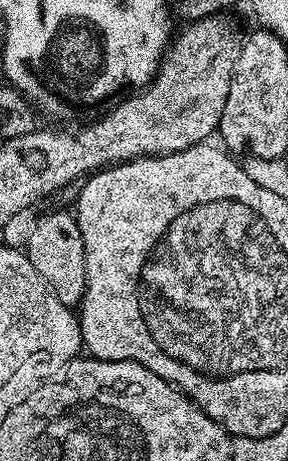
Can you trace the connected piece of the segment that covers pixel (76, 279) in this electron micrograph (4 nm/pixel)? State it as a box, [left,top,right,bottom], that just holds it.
[23,212,85,307]

